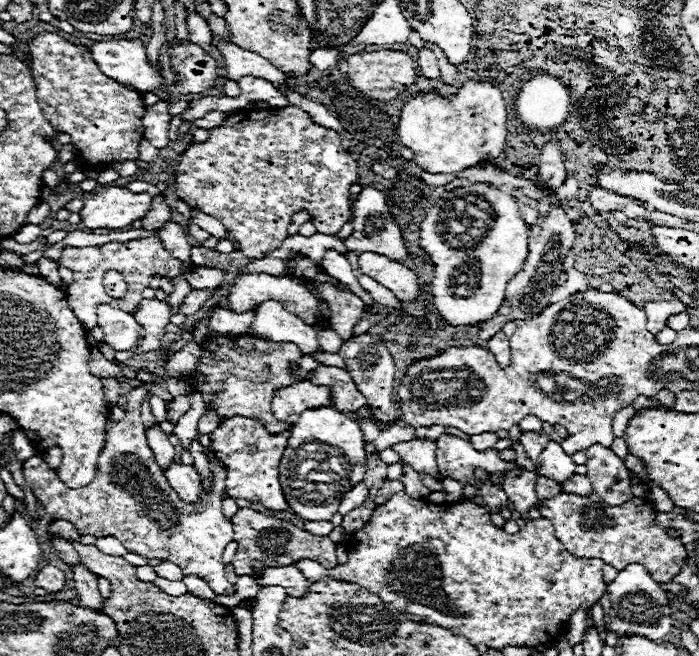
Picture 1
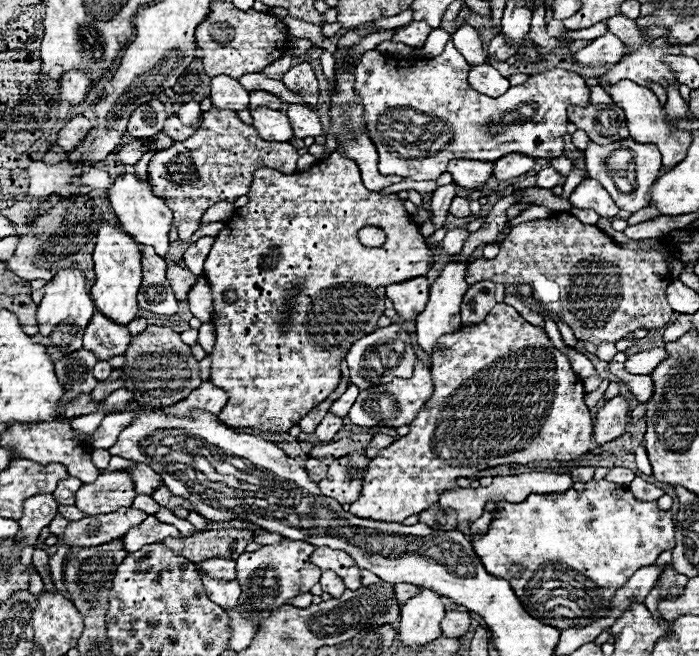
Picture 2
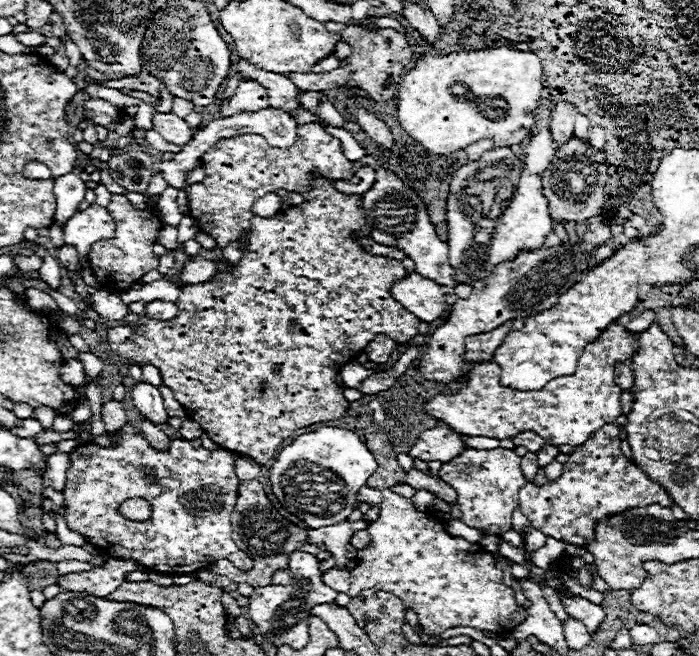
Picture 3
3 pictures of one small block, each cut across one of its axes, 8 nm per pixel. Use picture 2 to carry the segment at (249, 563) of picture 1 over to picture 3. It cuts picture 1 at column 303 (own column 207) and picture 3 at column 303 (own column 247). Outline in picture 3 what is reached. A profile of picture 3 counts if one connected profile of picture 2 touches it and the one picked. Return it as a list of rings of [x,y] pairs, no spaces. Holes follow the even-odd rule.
[[[246,480],[240,482],[238,488],[238,504],[236,510],[232,512],[232,538],[234,542],[240,546],[240,550],[248,552],[248,556],[252,556],[254,560],[254,568],[248,572],[242,572],[238,568],[234,568],[228,562],[218,560],[216,564],[212,564],[210,568],[216,574],[228,576],[232,582],[246,582],[250,586],[268,586],[272,582],[272,574],[280,568],[288,566],[288,556],[292,552],[296,552],[300,546],[310,544],[308,542],[308,532],[294,526],[292,522],[288,522],[286,518],[282,518],[276,508],[270,504],[270,500],[266,498],[266,492],[262,488],[262,484],[258,480]]]

